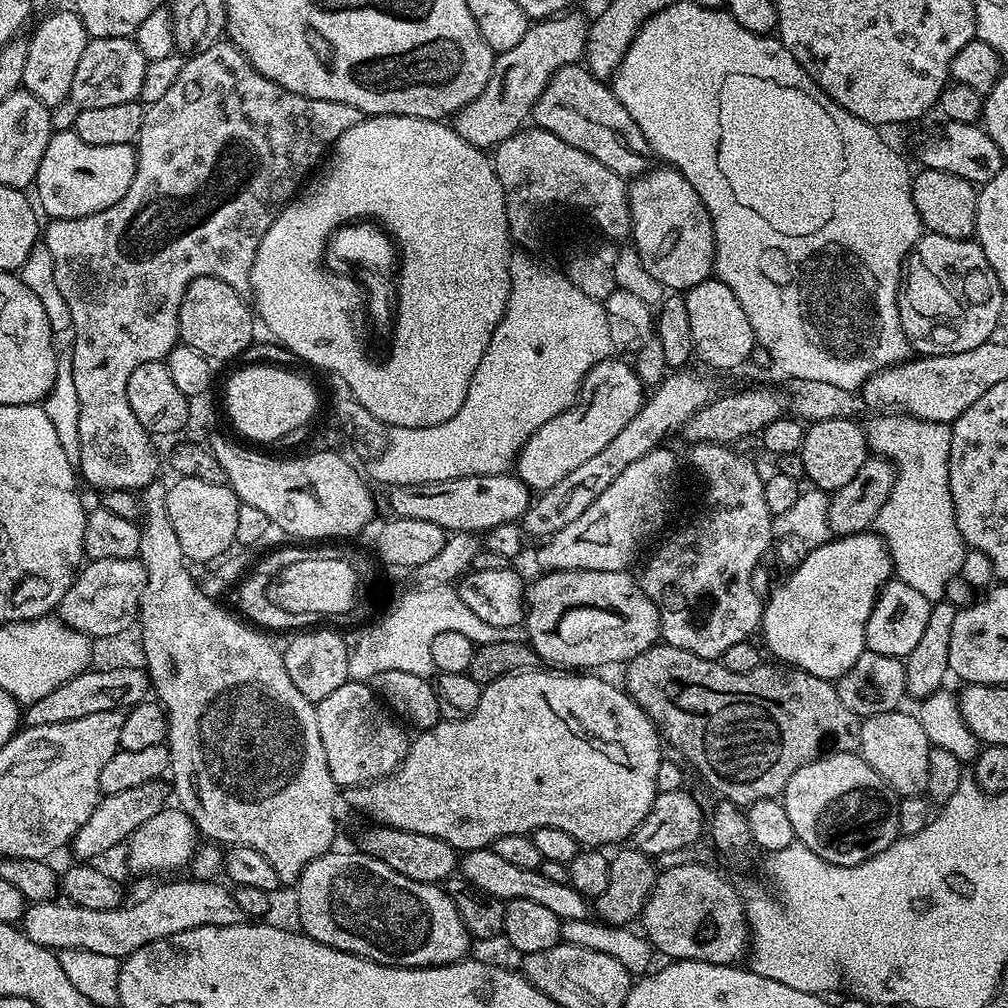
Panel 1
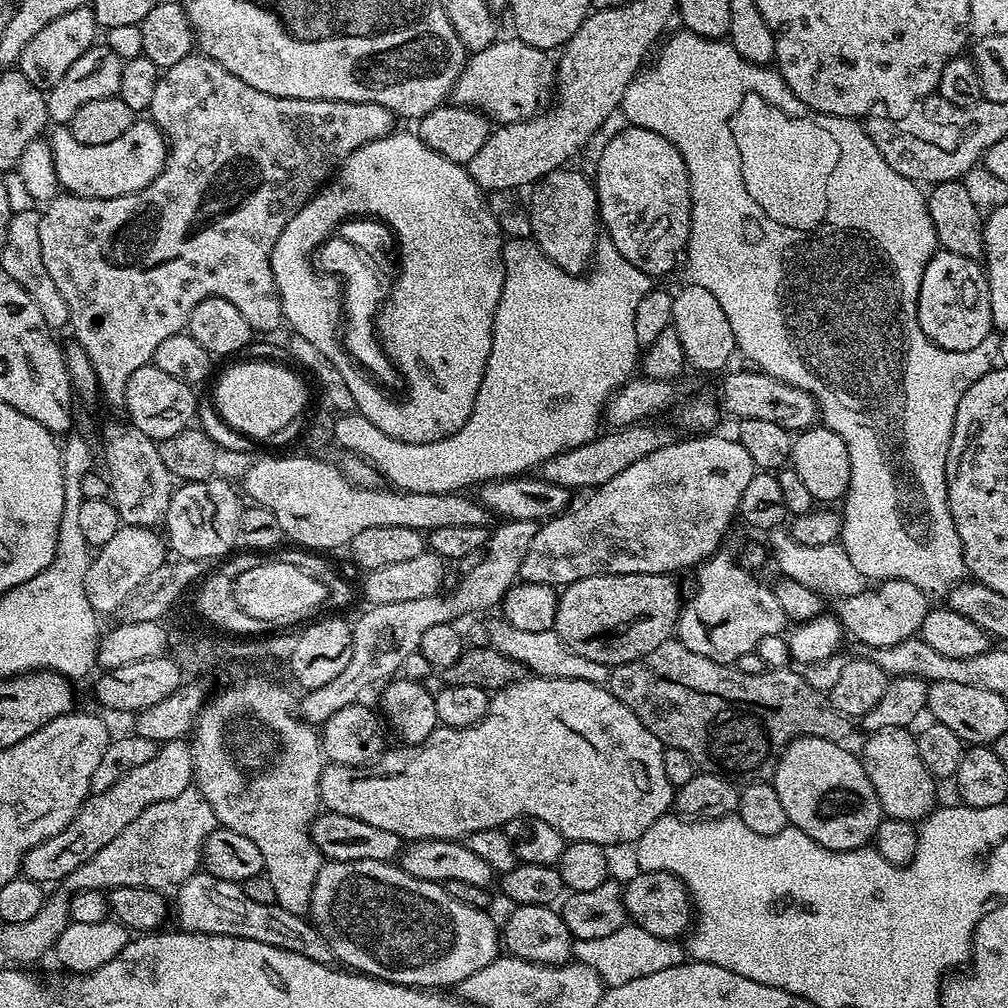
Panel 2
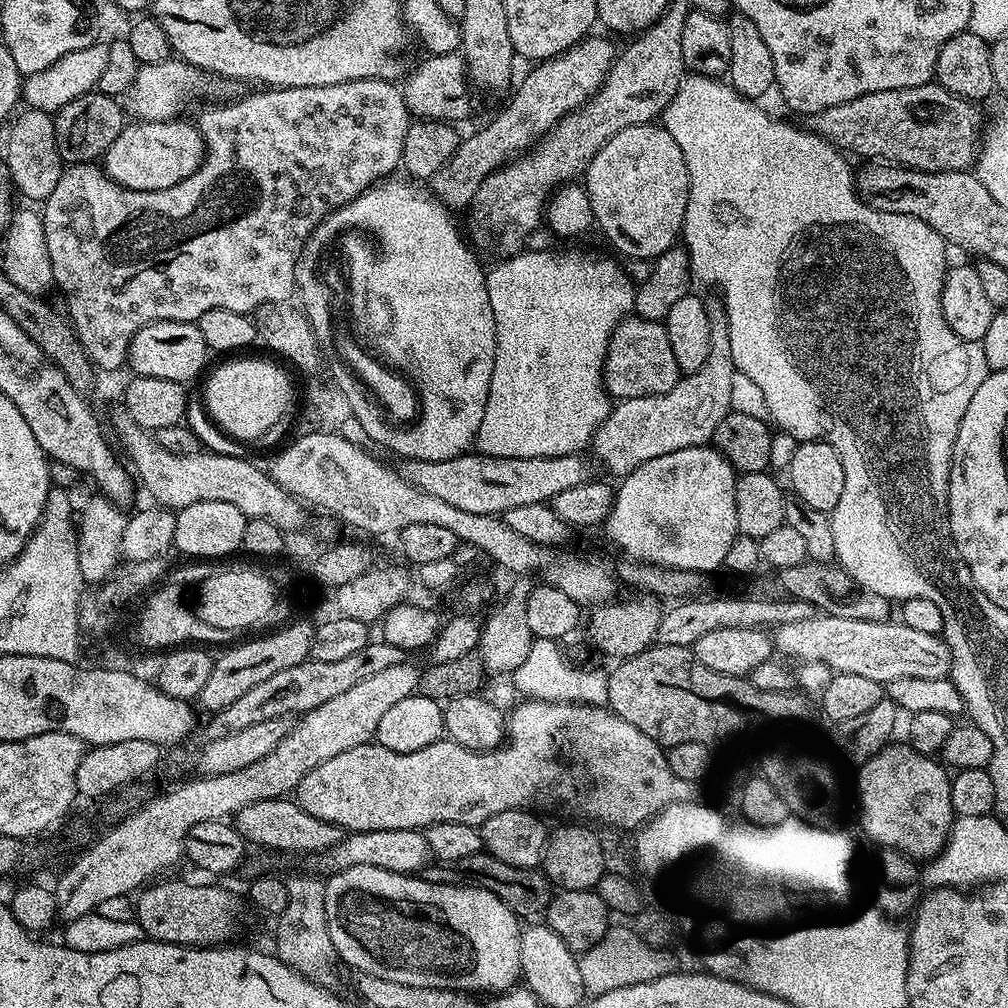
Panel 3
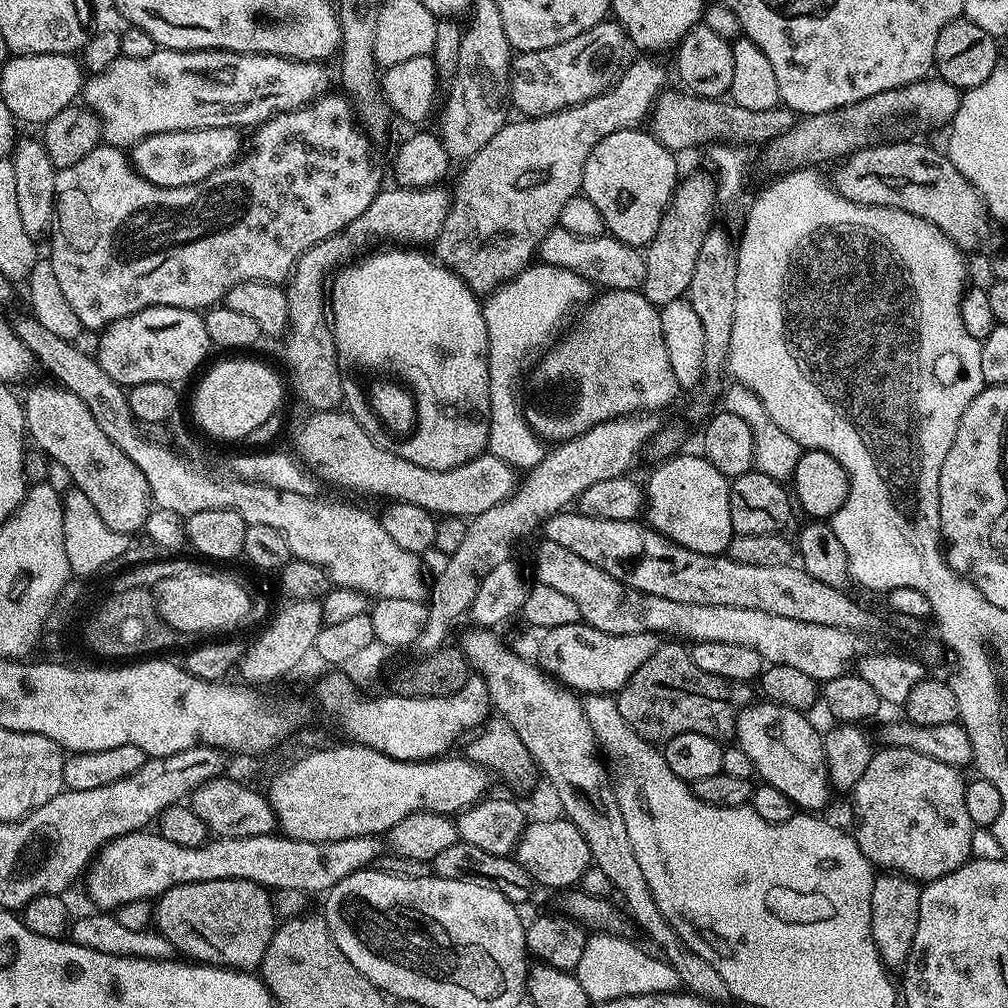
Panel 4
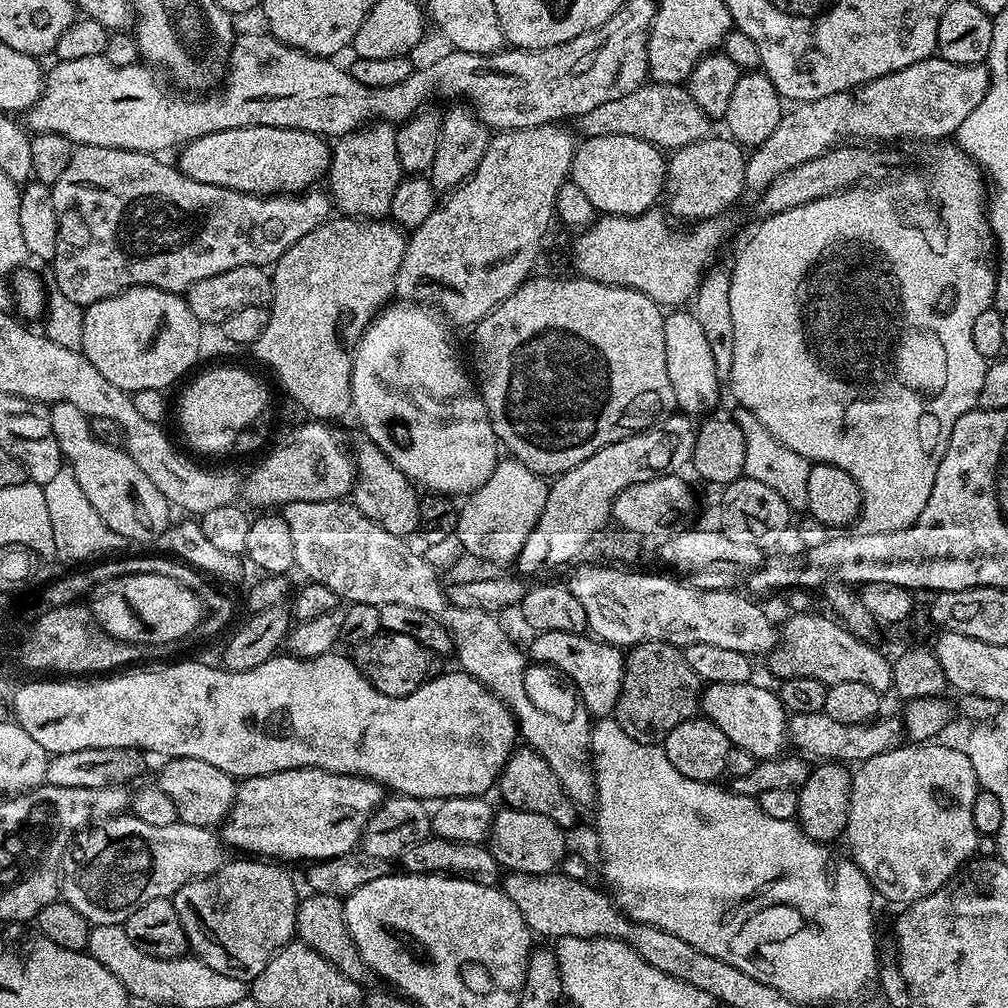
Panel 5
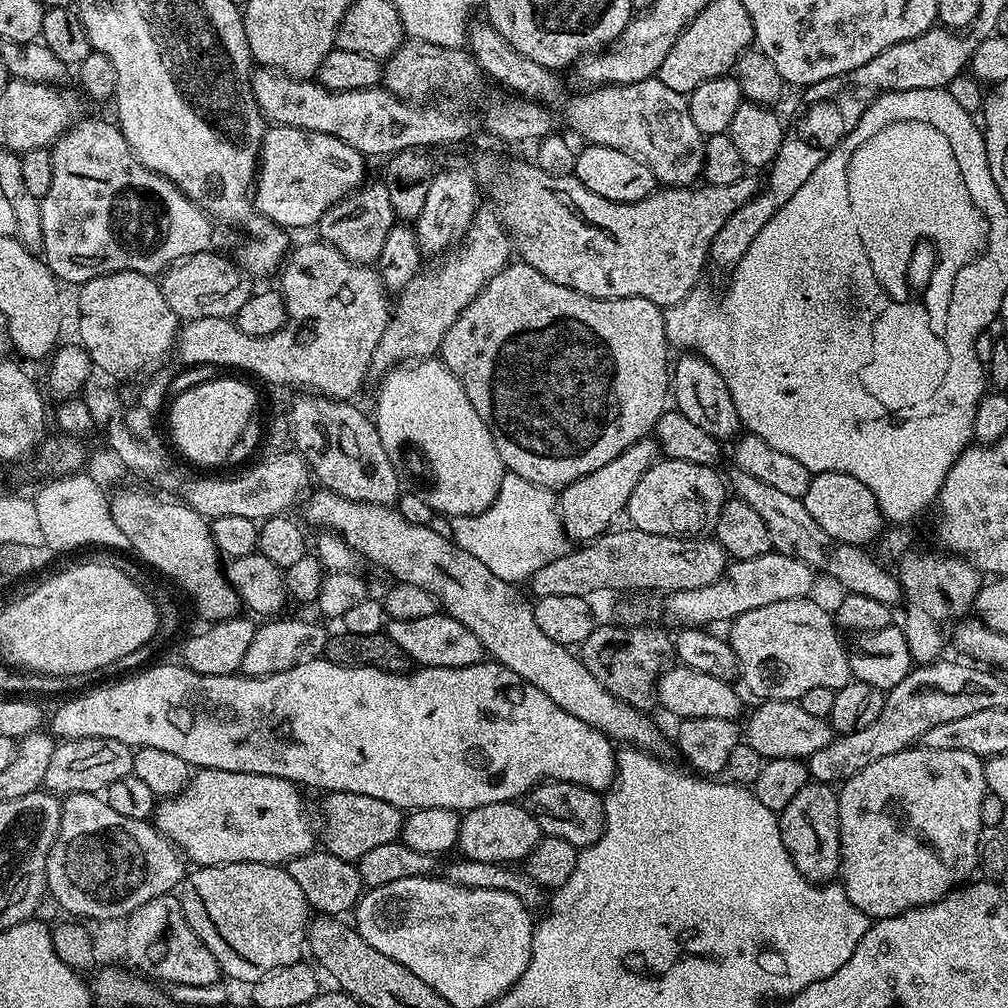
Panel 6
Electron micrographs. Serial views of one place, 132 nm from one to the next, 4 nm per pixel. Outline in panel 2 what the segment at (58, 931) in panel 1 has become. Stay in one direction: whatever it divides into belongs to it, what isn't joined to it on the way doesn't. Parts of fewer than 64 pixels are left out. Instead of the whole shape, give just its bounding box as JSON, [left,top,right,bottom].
[174,870,333,963]

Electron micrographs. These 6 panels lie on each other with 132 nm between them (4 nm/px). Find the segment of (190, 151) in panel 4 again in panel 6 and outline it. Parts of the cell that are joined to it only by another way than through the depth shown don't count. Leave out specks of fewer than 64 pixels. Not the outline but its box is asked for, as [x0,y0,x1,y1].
[256,124,366,230]

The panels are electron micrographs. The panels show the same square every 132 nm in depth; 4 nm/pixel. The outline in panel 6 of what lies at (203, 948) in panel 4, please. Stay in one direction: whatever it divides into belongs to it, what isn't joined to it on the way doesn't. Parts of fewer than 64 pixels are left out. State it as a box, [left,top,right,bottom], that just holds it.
[178,862,310,986]

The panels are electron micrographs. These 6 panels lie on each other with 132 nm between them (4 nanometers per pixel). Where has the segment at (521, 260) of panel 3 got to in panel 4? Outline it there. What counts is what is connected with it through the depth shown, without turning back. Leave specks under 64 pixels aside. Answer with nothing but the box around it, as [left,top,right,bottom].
[482,262,590,470]

